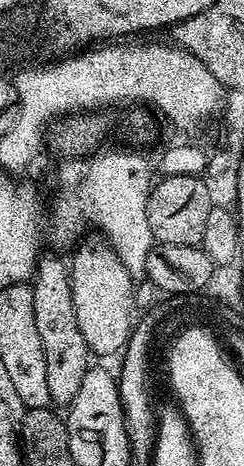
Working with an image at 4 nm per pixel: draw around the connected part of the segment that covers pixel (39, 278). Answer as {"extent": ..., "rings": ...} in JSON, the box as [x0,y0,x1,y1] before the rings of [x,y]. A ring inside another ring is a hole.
{"extent":[30,255,90,406],"rings":[[[41,255],[36,261],[36,270],[30,281],[33,292],[34,321],[42,340],[42,351],[46,358],[47,385],[51,403],[67,406],[74,402],[74,394],[82,387],[82,378],[90,366],[90,353],[82,330],[78,330],[78,314],[74,314],[72,277],[67,263],[56,256]]]}

